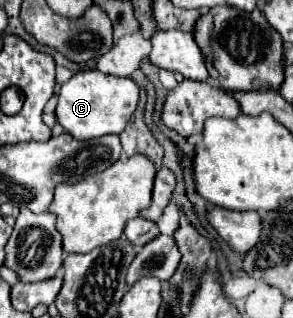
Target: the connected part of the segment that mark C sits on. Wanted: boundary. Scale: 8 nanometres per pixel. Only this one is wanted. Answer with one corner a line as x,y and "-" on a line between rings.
82,70
74,74
58,90
56,120
76,140
100,138
106,134
120,134
134,114
138,104
138,86
130,78
102,74
98,70

